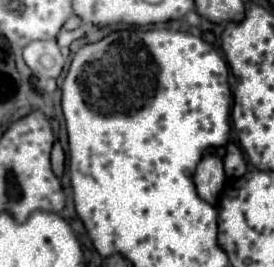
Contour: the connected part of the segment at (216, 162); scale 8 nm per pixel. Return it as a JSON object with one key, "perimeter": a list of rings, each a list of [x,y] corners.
{"perimeter":[[[206,155],[198,163],[198,169],[194,173],[194,183],[196,183],[198,195],[206,203],[216,205],[220,191],[224,187],[224,181],[226,181],[226,175],[224,175],[224,167],[222,167],[222,159],[216,155]]]}

